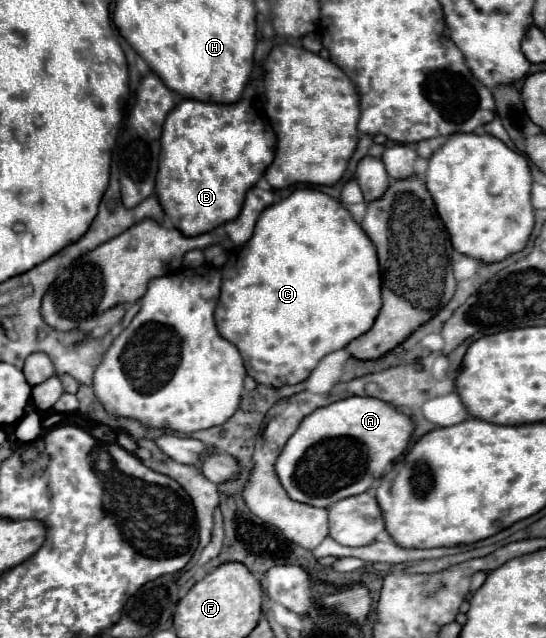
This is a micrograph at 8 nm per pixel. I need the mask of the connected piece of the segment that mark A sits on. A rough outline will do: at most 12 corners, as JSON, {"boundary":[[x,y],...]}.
{"boundary":[[377,397],[313,411],[277,459],[313,507],[365,493],[415,423]]}

